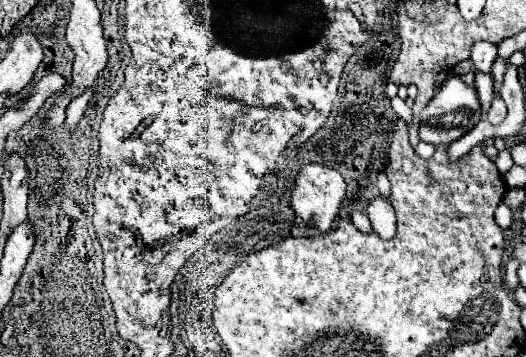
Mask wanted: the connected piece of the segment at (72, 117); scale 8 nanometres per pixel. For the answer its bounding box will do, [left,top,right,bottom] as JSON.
[65,87,93,133]

